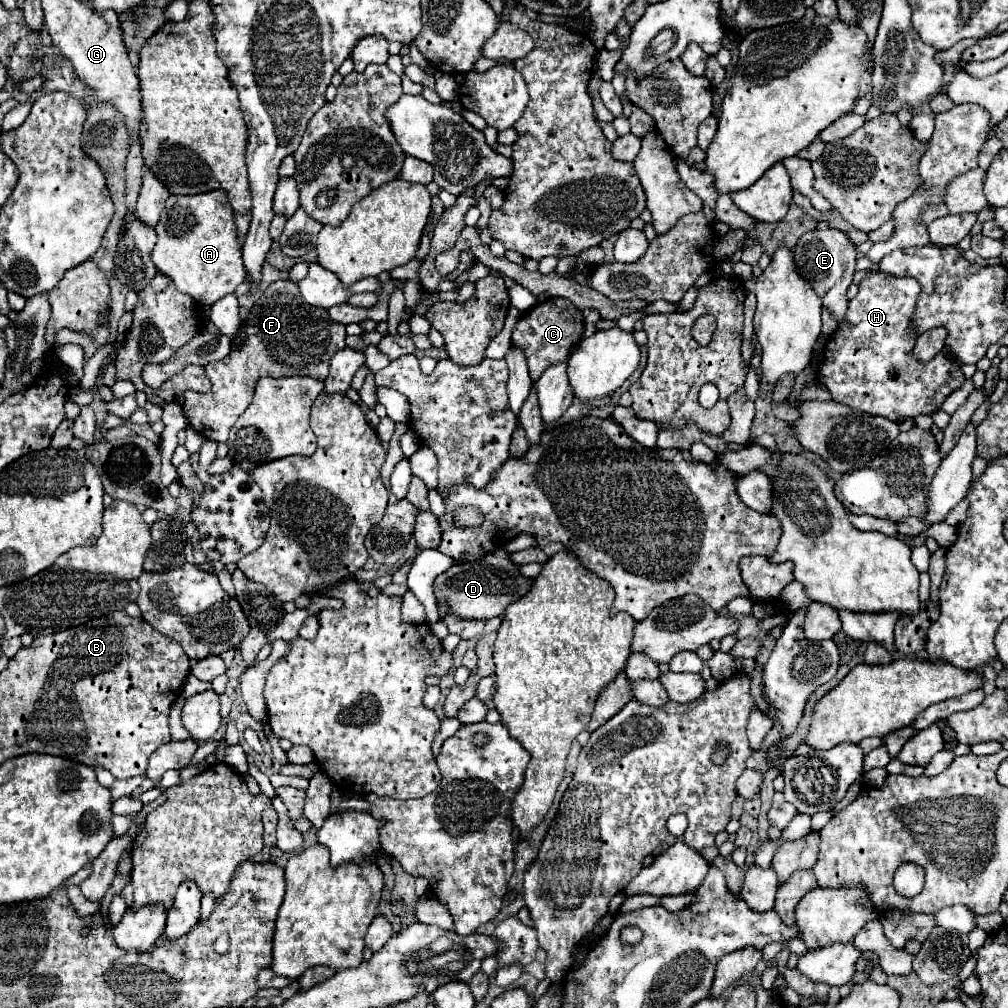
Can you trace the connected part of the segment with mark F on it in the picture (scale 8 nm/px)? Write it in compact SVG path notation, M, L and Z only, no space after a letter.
M278 280L262 294L262 302L258 302L244 320L244 332L244 350L234 350L224 360L205 366L212 384L210 392L184 392L182 408L190 426L214 442L228 440L230 428L248 408L254 386L262 376L314 376L324 380L328 376L330 358L346 346L344 324L330 320L324 308L306 304L292 280Z

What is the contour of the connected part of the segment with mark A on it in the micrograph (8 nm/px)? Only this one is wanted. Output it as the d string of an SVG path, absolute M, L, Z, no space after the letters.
M212 190L196 196L170 196L166 200L166 208L156 224L158 242L152 252L152 260L156 268L170 276L176 288L184 294L190 294L198 304L212 306L226 294L232 294L244 282L244 264L242 264L242 244L238 242L238 230L234 222L234 210L228 204L228 196L222 190Z

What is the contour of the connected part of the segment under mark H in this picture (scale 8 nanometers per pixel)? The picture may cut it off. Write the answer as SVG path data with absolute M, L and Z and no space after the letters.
M872 270L858 286L858 294L848 302L848 312L844 324L838 324L830 336L824 352L824 362L818 370L818 380L826 386L830 396L854 410L868 412L874 416L884 416L892 422L900 422L908 416L916 418L918 414L934 414L942 408L942 402L962 386L964 374L960 364L948 354L940 352L928 364L918 362L912 354L916 344L916 332L912 330L912 312L920 296L920 284L912 278L896 278Z

